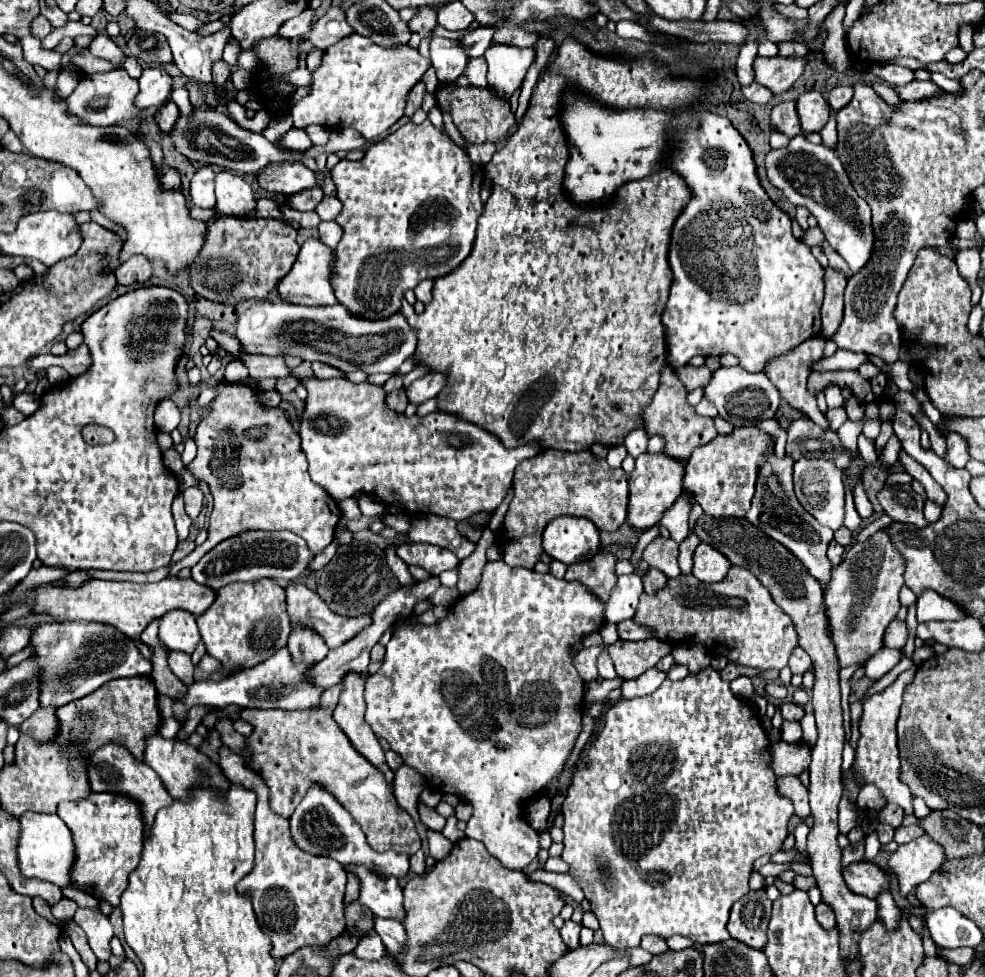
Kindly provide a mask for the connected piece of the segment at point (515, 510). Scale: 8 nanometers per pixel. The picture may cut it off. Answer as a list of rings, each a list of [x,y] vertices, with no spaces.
[[[543,449],[535,457],[525,459],[515,471],[515,493],[497,539],[505,553],[503,561],[511,567],[533,569],[543,555],[543,529],[551,519],[559,515],[585,517],[603,531],[619,529],[627,519],[628,482],[629,476],[623,469],[611,469],[605,459],[595,459],[591,451],[569,453],[557,449]]]

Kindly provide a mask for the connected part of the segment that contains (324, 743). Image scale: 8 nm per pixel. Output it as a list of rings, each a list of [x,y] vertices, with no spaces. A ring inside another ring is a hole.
[[[341,683],[329,687],[323,693],[323,707],[319,711],[241,709],[239,715],[243,721],[253,725],[253,731],[245,741],[245,767],[257,771],[267,783],[269,805],[275,815],[289,819],[307,789],[321,785],[351,813],[375,851],[383,853],[393,849],[397,853],[413,855],[421,847],[421,837],[415,831],[413,819],[397,805],[381,771],[377,771],[363,755],[357,755],[351,741],[331,717],[341,691]]]

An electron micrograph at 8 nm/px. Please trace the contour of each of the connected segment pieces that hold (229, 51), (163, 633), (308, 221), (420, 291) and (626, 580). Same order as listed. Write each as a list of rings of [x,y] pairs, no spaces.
[[[234,37],[231,38],[231,41],[227,42],[223,52],[223,60],[229,65],[234,66],[237,64],[237,57],[241,52],[242,47],[239,45],[239,42]]]
[[[169,611],[165,619],[159,621],[159,639],[169,651],[181,651],[193,655],[199,639],[199,629],[195,617],[187,611]]]
[[[285,203],[283,207],[281,207],[281,213],[285,215],[285,219],[295,219],[295,221],[299,221],[299,225],[301,227],[317,227],[319,223],[321,223],[321,219],[319,219],[319,215],[317,213],[299,213],[299,211],[289,211],[289,205]]]
[[[425,281],[425,283],[419,283],[419,287],[415,287],[415,295],[417,295],[417,301],[421,303],[429,303],[431,301],[431,287],[433,287],[433,281]]]
[[[637,573],[621,575],[603,607],[603,619],[607,623],[621,623],[625,619],[631,619],[633,611],[637,609],[641,593],[643,593],[643,583]]]

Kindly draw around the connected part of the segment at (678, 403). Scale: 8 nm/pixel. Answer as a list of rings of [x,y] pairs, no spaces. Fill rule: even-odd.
[[[669,365],[661,369],[661,383],[659,389],[651,401],[649,407],[645,407],[645,411],[641,413],[641,419],[645,423],[645,433],[647,437],[659,435],[665,439],[665,447],[663,453],[669,455],[671,459],[679,459],[679,461],[687,461],[691,457],[691,453],[701,447],[707,445],[709,441],[713,441],[717,437],[717,429],[715,429],[715,421],[709,417],[701,417],[695,413],[695,409],[687,403],[687,389],[685,385],[679,381],[675,369],[671,369]]]

